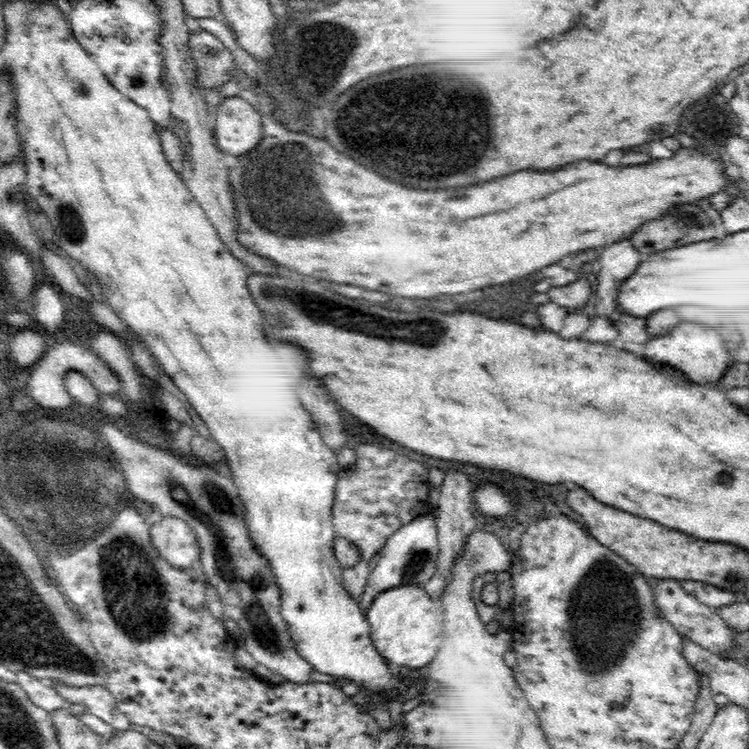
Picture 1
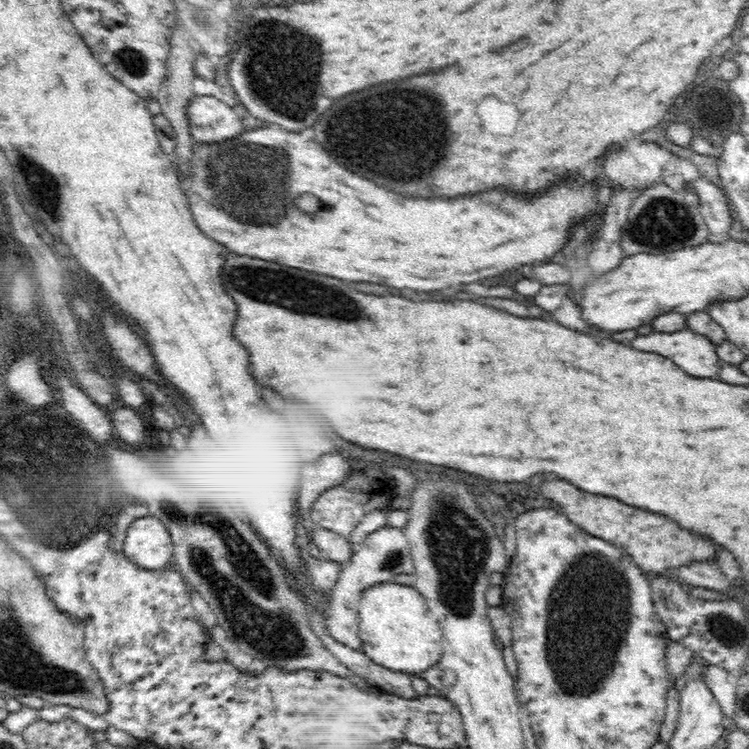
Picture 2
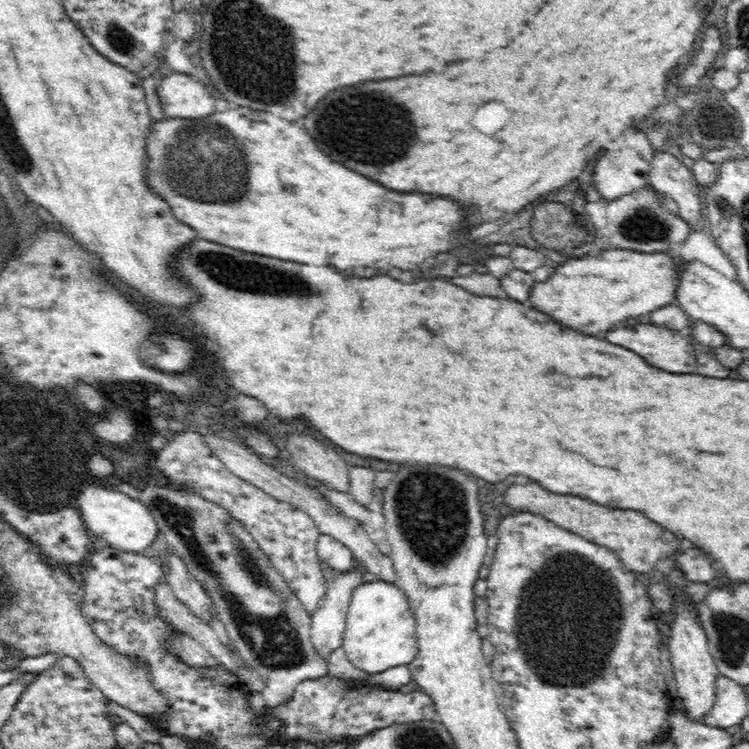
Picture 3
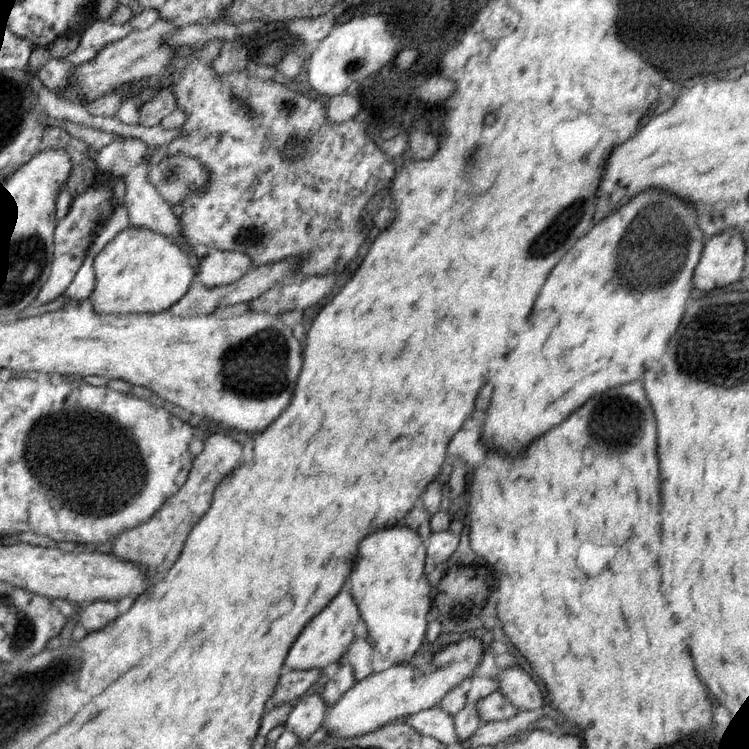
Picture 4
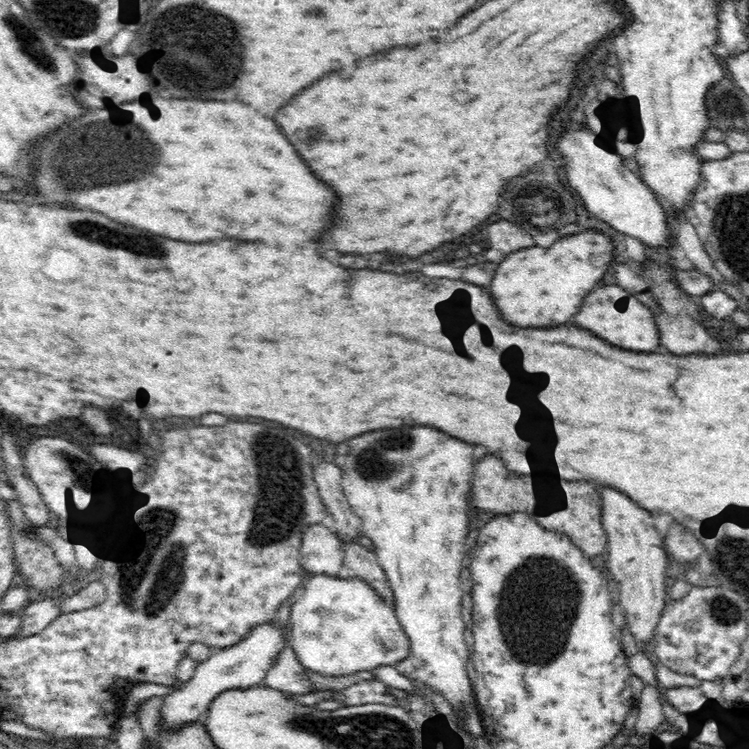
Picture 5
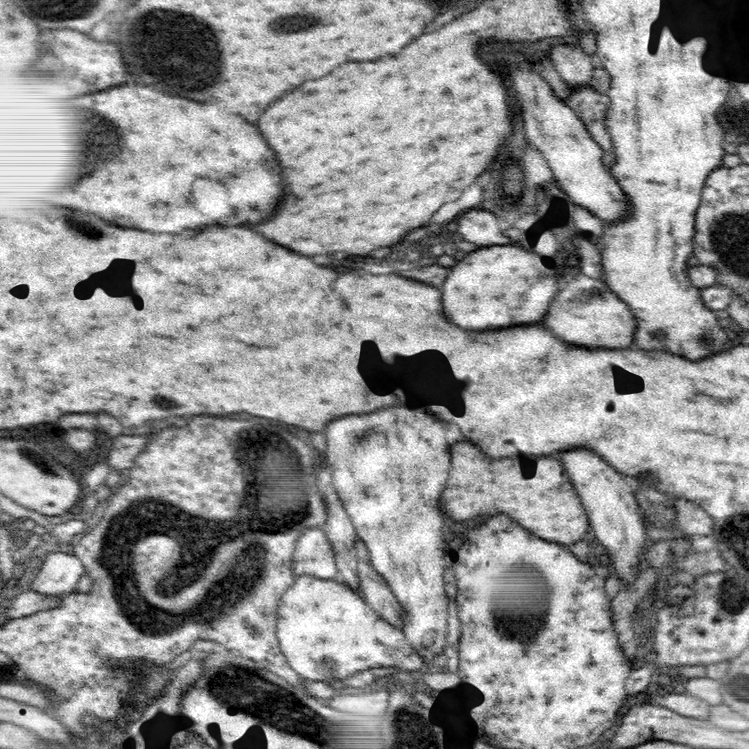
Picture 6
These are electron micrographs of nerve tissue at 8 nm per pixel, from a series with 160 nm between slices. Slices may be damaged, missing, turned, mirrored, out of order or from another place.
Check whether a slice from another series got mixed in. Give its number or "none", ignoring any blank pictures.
none

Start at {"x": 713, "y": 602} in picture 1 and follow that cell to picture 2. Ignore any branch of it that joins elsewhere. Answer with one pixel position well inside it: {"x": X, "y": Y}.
{"x": 709, "y": 577}

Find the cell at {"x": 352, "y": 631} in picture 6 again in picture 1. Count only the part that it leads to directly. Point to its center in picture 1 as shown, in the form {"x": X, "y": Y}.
{"x": 406, "y": 624}

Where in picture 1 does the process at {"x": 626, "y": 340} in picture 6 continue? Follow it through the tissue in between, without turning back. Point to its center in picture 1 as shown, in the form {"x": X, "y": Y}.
{"x": 700, "y": 353}

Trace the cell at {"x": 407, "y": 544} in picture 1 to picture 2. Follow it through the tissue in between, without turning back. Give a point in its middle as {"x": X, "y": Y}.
{"x": 377, "y": 562}

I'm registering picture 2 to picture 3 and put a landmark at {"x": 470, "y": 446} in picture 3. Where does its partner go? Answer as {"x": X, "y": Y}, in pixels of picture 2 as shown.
{"x": 474, "y": 440}

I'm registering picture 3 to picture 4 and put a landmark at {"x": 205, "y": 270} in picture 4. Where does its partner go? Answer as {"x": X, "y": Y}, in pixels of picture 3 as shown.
{"x": 338, "y": 572}

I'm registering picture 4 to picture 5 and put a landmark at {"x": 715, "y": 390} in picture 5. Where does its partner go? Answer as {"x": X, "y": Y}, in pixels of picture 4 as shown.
{"x": 243, "y": 686}

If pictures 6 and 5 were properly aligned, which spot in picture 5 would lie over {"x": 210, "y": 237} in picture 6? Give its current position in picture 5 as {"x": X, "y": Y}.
{"x": 208, "y": 237}

